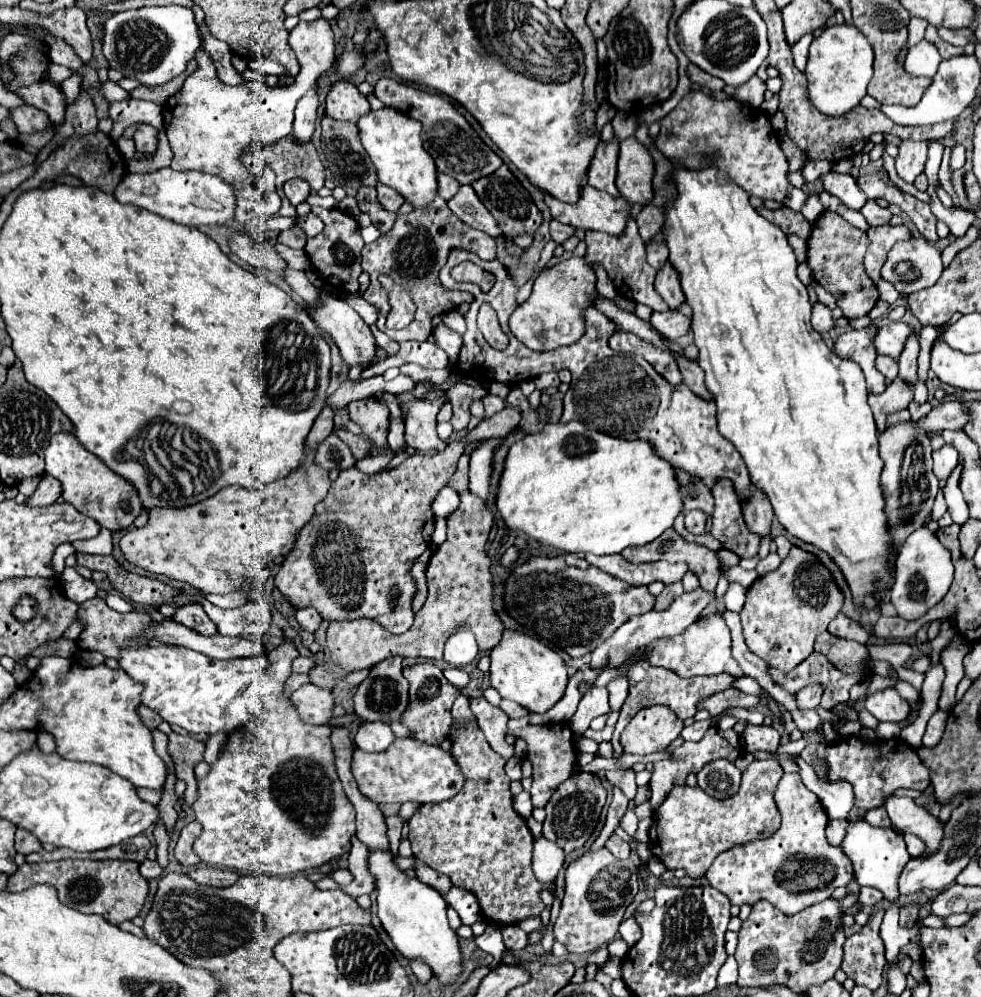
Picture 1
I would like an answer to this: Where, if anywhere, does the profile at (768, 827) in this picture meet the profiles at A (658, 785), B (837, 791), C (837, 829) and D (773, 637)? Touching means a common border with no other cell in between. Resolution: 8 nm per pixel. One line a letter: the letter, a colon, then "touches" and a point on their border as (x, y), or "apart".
A: touches (668, 793)
B: apart
C: apart
D: apart

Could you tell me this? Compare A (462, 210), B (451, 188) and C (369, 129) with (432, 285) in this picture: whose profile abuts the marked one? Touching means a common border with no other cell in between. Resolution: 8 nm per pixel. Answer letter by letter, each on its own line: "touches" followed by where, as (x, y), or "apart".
A: touches (466, 223)
B: touches (442, 197)
C: touches (429, 208)

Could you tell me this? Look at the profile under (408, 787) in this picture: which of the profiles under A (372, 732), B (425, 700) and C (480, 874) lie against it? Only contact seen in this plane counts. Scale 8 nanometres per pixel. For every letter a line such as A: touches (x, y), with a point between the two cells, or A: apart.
A: touches (376, 751)
B: touches (422, 742)
C: touches (462, 783)

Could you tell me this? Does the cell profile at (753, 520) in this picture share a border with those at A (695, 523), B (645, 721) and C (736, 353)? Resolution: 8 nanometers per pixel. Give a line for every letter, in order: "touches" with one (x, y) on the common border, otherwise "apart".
A: apart
B: apart
C: touches (767, 499)

